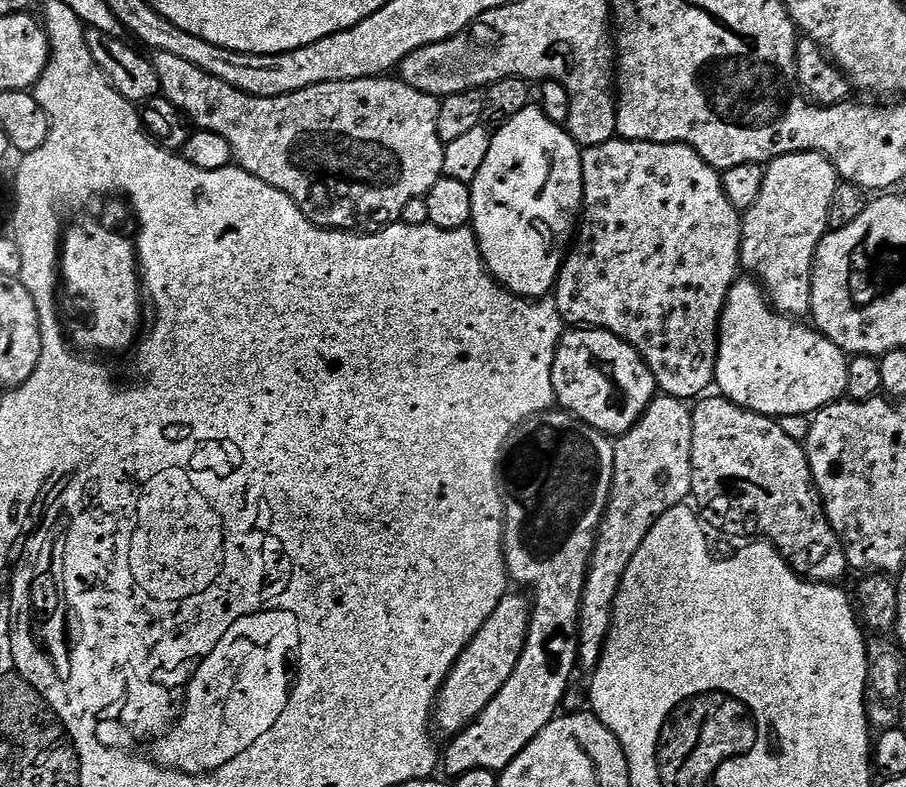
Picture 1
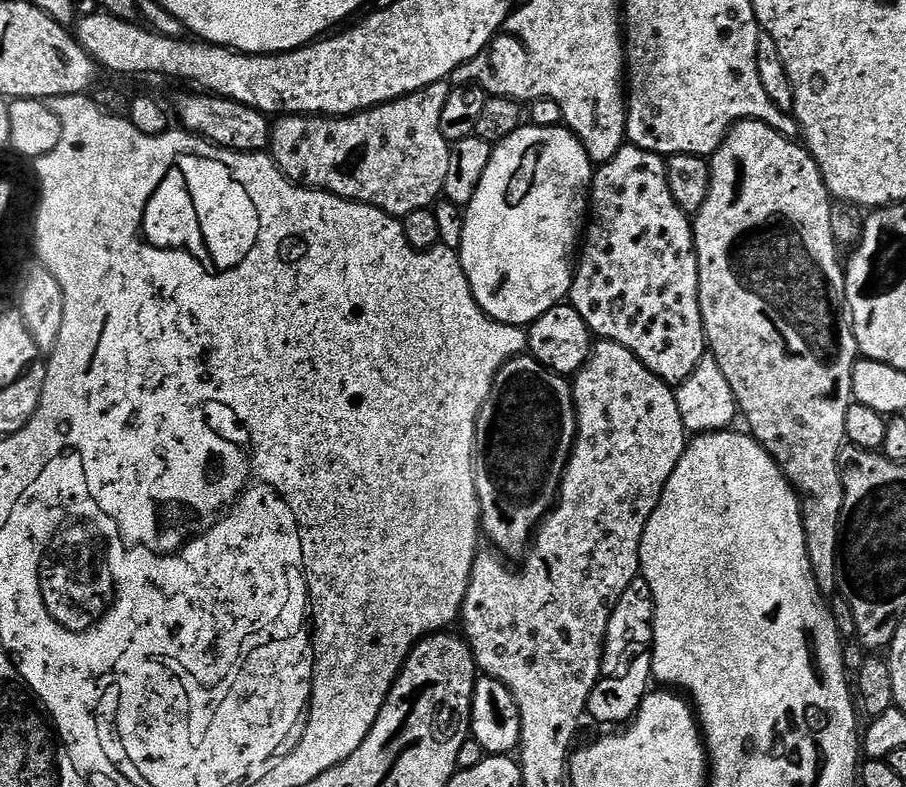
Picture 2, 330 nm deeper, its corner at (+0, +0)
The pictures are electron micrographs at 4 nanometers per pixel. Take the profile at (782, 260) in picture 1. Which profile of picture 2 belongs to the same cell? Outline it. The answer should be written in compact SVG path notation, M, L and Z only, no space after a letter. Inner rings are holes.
M739 120L726 134L722 146L710 157L712 173L710 174L710 194L706 194L706 202L702 202L702 210L692 220L692 237L698 258L698 290L700 291L700 309L704 323L704 338L710 355L716 359L722 374L726 374L726 382L730 382L730 390L734 390L736 405L740 408L740 416L745 420L747 431L774 458L774 462L784 472L789 484L796 489L802 503L800 513L806 534L806 554L810 554L810 566L814 570L814 582L818 582L818 590L825 598L837 595L836 579L838 578L838 550L840 549L840 519L842 518L842 502L844 501L844 480L840 476L840 452L846 446L846 410L854 402L852 394L852 368L858 359L856 335L848 315L848 299L846 298L846 282L842 256L838 245L834 242L834 234L830 234L830 210L834 200L824 184L822 174L814 162L807 147L797 141L787 140L770 126L760 120Z

